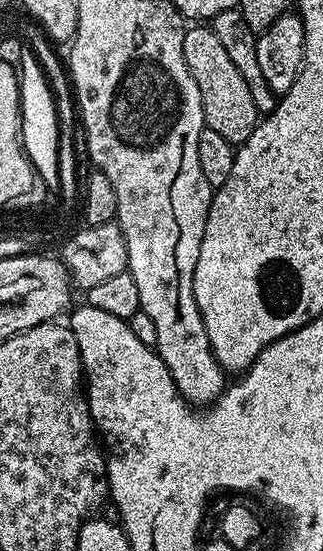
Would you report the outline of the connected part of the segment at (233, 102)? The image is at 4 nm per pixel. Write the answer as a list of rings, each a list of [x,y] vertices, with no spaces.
[[[191,25],[184,30],[185,65],[189,65],[189,73],[193,73],[193,81],[197,81],[197,89],[201,89],[201,105],[203,106],[203,122],[206,130],[221,133],[225,141],[236,145],[244,143],[253,133],[260,121],[259,110],[253,101],[253,93],[249,93],[249,85],[245,77],[241,77],[241,69],[233,65],[225,45],[213,33],[210,26]]]

